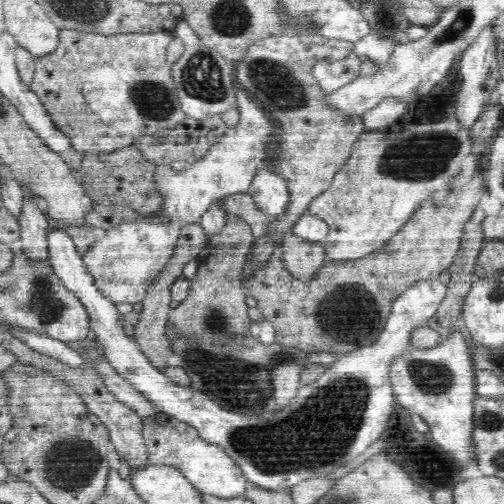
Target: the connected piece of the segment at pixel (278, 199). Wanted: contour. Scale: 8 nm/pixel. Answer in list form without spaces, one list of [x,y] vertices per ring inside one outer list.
[[[269,166],[257,170],[247,193],[253,196],[258,209],[269,214],[271,219],[280,216],[289,203],[287,180],[278,176]]]

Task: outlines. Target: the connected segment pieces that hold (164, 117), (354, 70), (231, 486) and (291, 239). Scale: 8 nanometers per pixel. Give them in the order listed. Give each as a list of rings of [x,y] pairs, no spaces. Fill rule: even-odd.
[[[61,29],[59,32],[58,48],[46,56],[35,58],[35,72],[29,87],[34,94],[39,96],[40,102],[45,107],[47,114],[50,114],[51,122],[59,132],[63,132],[69,138],[71,147],[83,154],[91,153],[101,155],[109,153],[120,147],[130,147],[135,143],[136,139],[141,136],[154,134],[154,131],[160,129],[171,129],[180,124],[187,114],[182,112],[176,89],[172,80],[171,66],[167,62],[166,49],[176,38],[174,30],[160,31],[153,33],[114,33],[113,35],[104,35],[102,33],[85,33],[70,29]],[[96,64],[96,68],[100,66],[98,74],[94,76],[102,76],[102,66],[108,64],[110,70],[114,70],[114,80],[110,86],[110,94],[116,92],[116,88],[122,88],[122,94],[130,92],[132,86],[140,86],[134,88],[134,96],[138,94],[138,114],[140,114],[140,126],[132,126],[130,120],[120,122],[116,120],[116,124],[104,124],[102,119],[88,105],[82,92],[82,86],[86,82],[90,82],[90,70],[94,70],[92,66]]]
[[[354,51],[349,56],[332,63],[321,61],[314,66],[314,78],[320,83],[320,87],[326,91],[326,94],[332,94],[335,90],[342,88],[344,84],[348,84],[360,76],[360,65],[363,61]]]
[[[152,415],[142,421],[149,464],[176,467],[198,491],[218,498],[244,495],[247,477],[220,445],[206,442],[194,427],[170,415]]]
[[[292,233],[280,242],[286,269],[302,280],[314,280],[316,272],[326,263],[324,243],[302,239]]]

